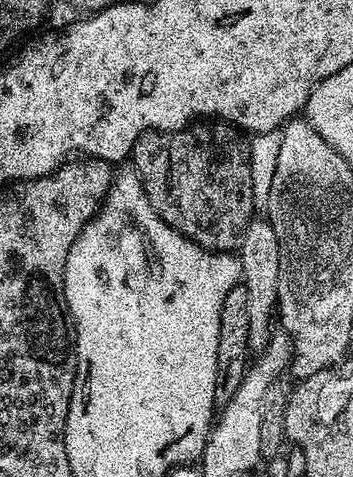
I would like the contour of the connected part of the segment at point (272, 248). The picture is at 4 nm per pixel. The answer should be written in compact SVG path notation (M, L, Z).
M266 217L252 218L243 241L237 248L237 254L243 265L241 285L249 293L249 345L252 352L258 353L264 351L267 342L271 340L271 322L276 322L279 302L281 249L277 245L277 233L273 233L273 225Z

